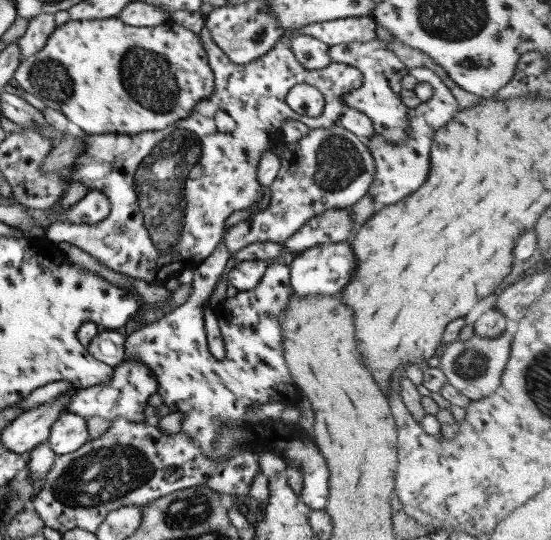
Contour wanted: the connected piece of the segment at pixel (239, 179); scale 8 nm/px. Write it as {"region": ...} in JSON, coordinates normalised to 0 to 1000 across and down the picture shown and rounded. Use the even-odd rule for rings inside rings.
{"region":[[[666,30],[630,31],[584,41],[550,44],[543,54],[525,54],[503,72],[481,100],[448,115],[430,119],[401,98],[397,85],[387,78],[374,50],[367,50],[359,69],[374,98],[377,122],[387,139],[387,170],[350,196],[350,206],[336,220],[327,220],[283,244],[252,244],[245,250],[192,248],[154,250],[154,276],[140,291],[134,306],[116,317],[116,335],[151,337],[158,354],[183,352],[198,370],[200,393],[187,407],[169,415],[109,415],[87,417],[76,431],[85,444],[118,448],[151,463],[183,485],[189,493],[232,511],[234,517],[265,520],[269,526],[294,526],[318,517],[328,498],[365,489],[397,450],[407,428],[407,409],[428,391],[459,387],[463,393],[481,387],[488,376],[488,350],[466,337],[466,311],[470,289],[488,278],[488,265],[512,269],[514,222],[535,222],[552,228],[561,237],[597,235],[606,230],[630,194],[619,185],[639,165],[655,159],[659,141],[644,124],[626,117],[597,117],[586,128],[554,128],[535,109],[525,72],[530,67],[557,65],[590,78],[593,83],[623,78],[666,78],[682,70],[681,43]],[[539,154],[566,157],[583,172],[590,198],[574,217],[539,211],[517,193],[517,176],[525,163]],[[394,202],[403,202],[412,217],[423,224],[421,243],[396,243],[390,237],[388,219]]]}

